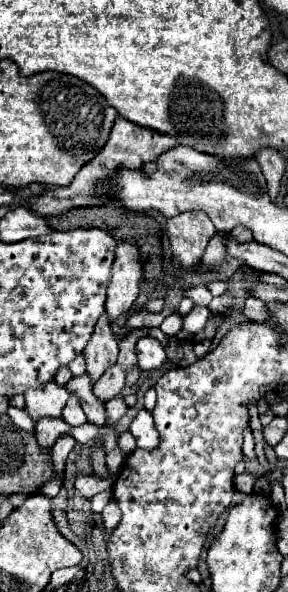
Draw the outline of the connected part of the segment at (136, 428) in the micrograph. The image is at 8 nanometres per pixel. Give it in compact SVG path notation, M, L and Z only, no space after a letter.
M142 409L136 415L136 419L132 421L130 433L134 435L134 439L136 439L140 449L154 449L160 443L160 435L156 431L154 419L152 419L152 415L146 409Z

